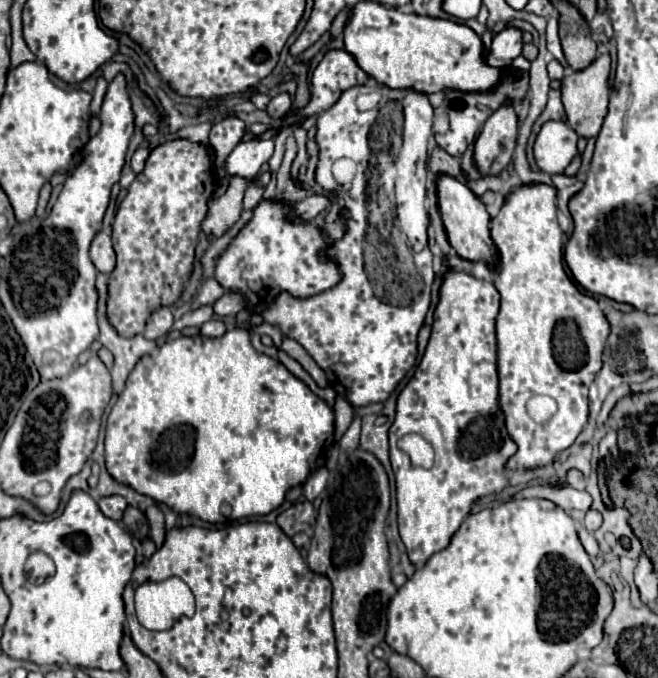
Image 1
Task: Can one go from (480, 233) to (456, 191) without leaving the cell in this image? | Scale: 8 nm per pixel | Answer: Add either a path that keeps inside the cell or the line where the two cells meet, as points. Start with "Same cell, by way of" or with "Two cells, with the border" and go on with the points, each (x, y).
Same cell, by way of (473, 211)

